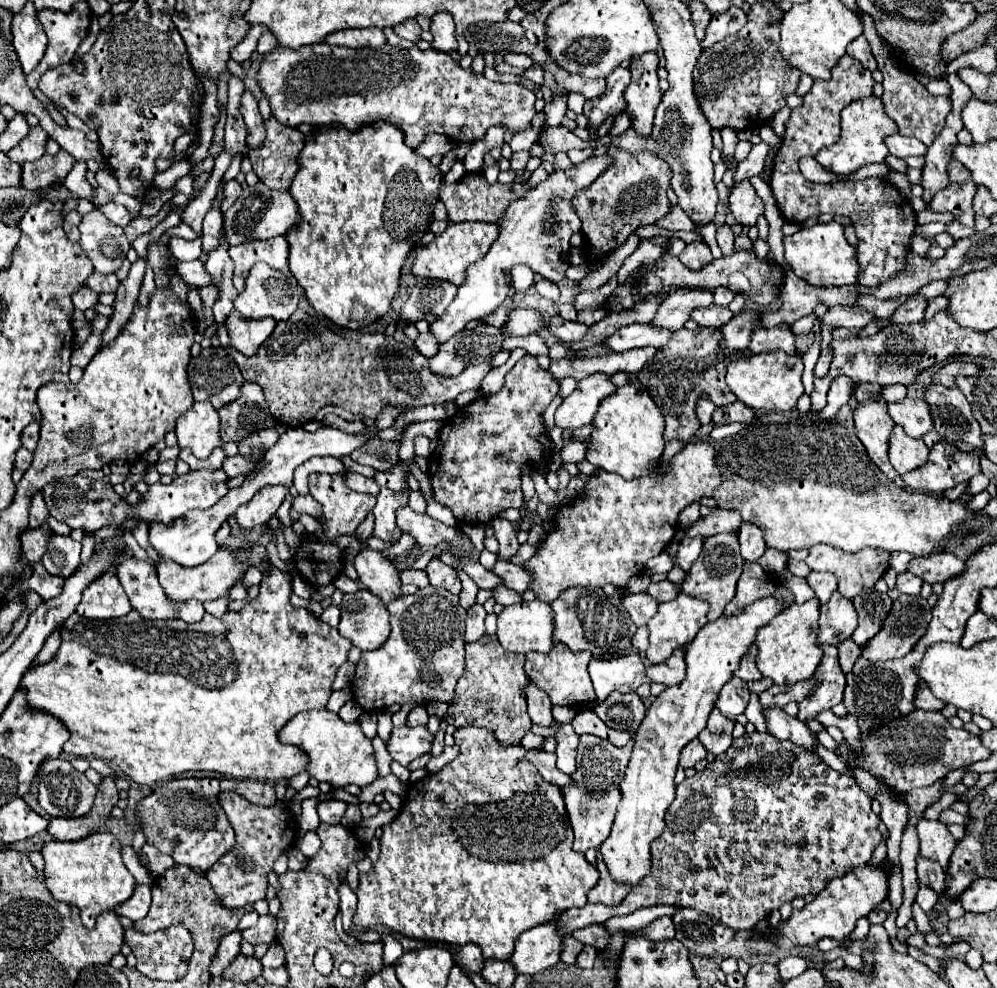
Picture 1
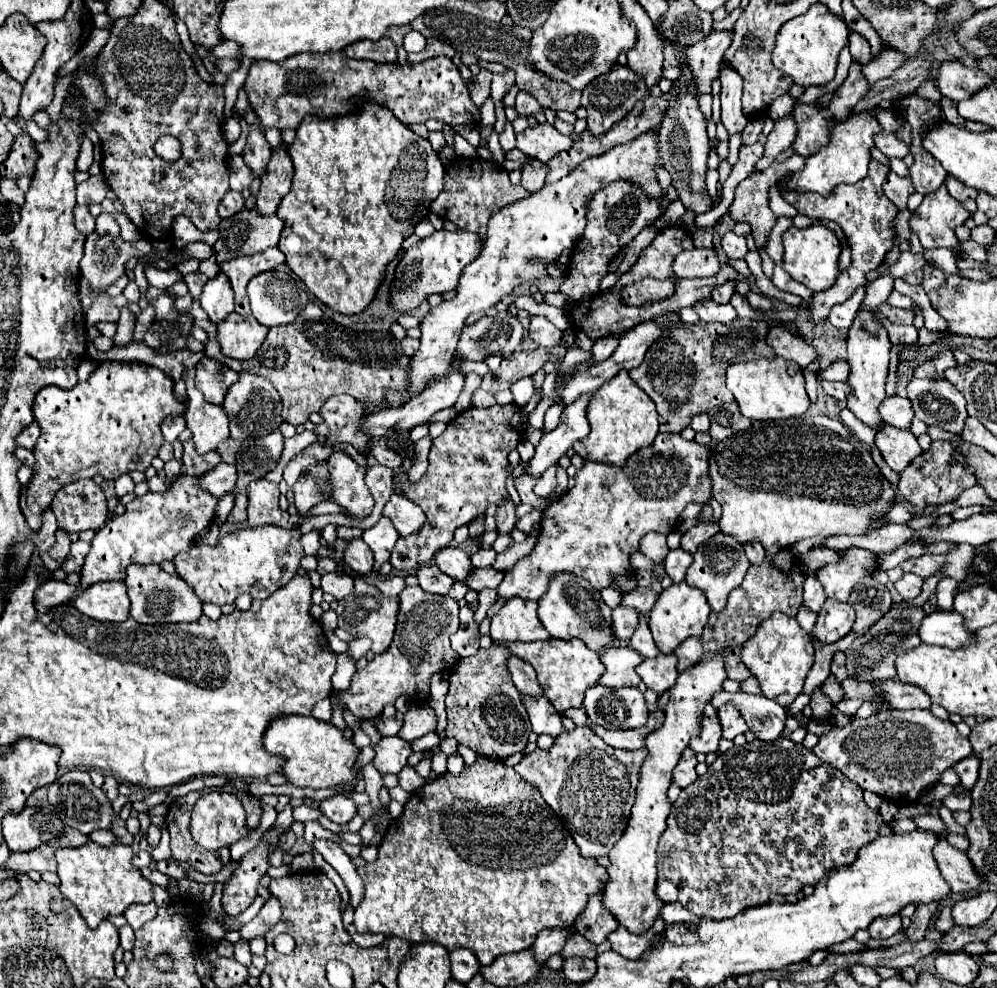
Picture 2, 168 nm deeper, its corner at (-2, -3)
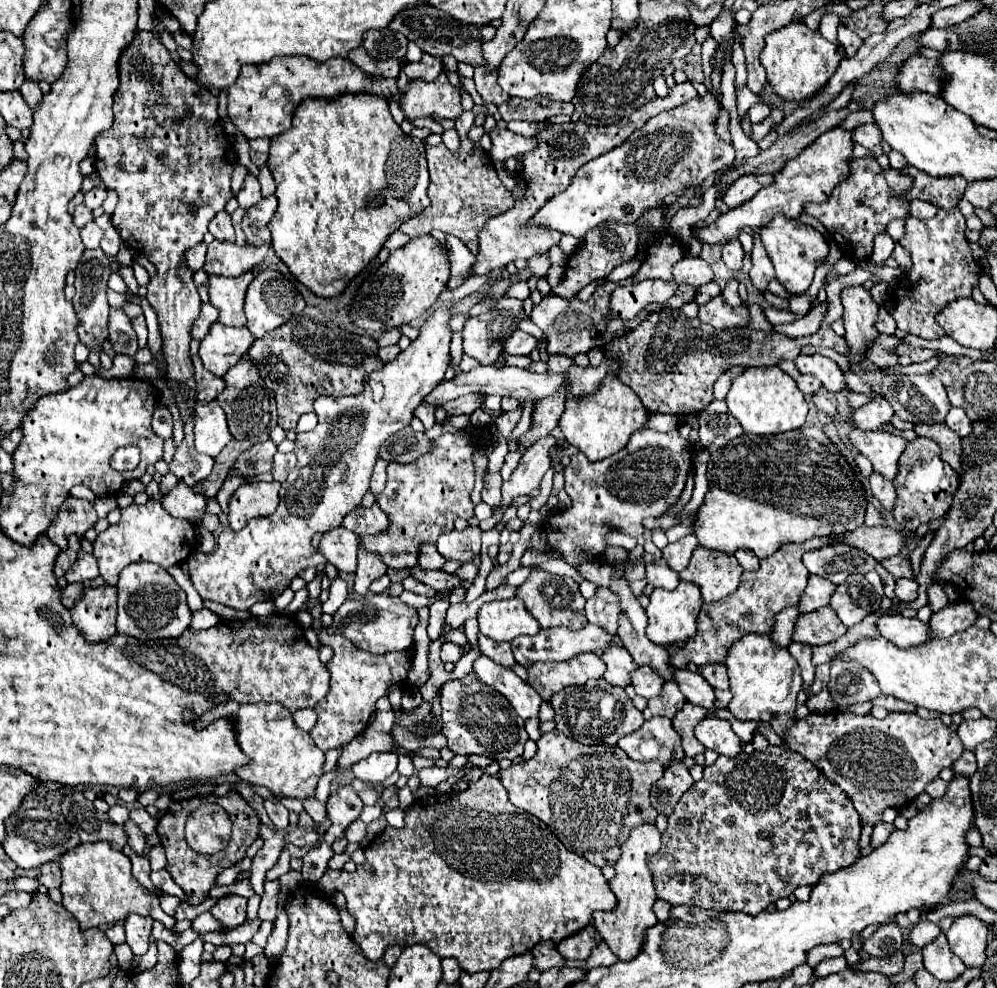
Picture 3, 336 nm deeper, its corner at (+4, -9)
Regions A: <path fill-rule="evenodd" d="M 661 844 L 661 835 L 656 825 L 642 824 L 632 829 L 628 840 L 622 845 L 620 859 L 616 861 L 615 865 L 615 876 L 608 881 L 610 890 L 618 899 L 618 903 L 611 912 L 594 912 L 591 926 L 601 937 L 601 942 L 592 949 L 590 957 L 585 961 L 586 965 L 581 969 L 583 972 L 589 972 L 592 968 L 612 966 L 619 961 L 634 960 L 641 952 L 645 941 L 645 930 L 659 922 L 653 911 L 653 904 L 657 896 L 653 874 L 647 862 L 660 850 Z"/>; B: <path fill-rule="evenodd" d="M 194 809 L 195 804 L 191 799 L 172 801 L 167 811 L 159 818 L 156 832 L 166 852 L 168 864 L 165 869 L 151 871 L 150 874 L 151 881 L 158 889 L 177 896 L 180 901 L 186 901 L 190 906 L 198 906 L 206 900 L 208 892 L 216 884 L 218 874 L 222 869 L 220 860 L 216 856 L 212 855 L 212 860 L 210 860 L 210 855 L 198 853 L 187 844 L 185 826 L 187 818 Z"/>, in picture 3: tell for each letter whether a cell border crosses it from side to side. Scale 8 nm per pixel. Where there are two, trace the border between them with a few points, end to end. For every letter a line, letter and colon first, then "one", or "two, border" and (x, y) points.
A: two, border (601, 940), (610, 950), (619, 960)
B: two, border (165, 868), (171, 879), (184, 892), (186, 900)

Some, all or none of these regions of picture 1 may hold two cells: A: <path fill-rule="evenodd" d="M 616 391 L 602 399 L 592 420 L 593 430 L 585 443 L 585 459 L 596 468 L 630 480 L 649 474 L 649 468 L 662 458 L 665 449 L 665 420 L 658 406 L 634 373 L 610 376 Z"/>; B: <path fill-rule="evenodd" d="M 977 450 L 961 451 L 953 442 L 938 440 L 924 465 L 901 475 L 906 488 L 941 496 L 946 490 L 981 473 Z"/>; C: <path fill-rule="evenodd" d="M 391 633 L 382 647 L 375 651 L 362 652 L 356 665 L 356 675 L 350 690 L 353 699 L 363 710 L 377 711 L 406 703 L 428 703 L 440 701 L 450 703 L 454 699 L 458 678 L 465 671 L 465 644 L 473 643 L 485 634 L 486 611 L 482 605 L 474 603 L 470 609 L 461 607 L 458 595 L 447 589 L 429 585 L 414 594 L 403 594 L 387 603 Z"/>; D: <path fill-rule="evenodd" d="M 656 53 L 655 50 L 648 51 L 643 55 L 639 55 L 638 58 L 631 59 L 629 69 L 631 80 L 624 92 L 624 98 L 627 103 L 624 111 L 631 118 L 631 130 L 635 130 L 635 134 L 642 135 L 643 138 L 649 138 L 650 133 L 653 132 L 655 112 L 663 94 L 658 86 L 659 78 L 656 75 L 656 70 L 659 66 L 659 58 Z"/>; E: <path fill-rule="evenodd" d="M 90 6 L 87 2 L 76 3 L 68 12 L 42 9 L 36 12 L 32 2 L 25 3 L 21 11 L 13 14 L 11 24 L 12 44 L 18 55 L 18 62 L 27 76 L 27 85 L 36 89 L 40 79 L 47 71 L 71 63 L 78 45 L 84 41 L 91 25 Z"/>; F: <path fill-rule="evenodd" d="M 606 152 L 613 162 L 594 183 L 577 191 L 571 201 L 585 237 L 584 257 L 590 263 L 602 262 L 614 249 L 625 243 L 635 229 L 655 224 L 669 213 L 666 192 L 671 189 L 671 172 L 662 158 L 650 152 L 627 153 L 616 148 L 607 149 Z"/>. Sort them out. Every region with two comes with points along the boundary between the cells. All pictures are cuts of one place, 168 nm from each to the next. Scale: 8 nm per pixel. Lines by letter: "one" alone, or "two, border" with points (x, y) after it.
A: one
B: one
C: two, border (466, 610), (463, 632), (464, 644)
D: one
E: two, border (37, 12), (37, 19), (46, 35), (46, 46), (41, 58), (27, 76)
F: one

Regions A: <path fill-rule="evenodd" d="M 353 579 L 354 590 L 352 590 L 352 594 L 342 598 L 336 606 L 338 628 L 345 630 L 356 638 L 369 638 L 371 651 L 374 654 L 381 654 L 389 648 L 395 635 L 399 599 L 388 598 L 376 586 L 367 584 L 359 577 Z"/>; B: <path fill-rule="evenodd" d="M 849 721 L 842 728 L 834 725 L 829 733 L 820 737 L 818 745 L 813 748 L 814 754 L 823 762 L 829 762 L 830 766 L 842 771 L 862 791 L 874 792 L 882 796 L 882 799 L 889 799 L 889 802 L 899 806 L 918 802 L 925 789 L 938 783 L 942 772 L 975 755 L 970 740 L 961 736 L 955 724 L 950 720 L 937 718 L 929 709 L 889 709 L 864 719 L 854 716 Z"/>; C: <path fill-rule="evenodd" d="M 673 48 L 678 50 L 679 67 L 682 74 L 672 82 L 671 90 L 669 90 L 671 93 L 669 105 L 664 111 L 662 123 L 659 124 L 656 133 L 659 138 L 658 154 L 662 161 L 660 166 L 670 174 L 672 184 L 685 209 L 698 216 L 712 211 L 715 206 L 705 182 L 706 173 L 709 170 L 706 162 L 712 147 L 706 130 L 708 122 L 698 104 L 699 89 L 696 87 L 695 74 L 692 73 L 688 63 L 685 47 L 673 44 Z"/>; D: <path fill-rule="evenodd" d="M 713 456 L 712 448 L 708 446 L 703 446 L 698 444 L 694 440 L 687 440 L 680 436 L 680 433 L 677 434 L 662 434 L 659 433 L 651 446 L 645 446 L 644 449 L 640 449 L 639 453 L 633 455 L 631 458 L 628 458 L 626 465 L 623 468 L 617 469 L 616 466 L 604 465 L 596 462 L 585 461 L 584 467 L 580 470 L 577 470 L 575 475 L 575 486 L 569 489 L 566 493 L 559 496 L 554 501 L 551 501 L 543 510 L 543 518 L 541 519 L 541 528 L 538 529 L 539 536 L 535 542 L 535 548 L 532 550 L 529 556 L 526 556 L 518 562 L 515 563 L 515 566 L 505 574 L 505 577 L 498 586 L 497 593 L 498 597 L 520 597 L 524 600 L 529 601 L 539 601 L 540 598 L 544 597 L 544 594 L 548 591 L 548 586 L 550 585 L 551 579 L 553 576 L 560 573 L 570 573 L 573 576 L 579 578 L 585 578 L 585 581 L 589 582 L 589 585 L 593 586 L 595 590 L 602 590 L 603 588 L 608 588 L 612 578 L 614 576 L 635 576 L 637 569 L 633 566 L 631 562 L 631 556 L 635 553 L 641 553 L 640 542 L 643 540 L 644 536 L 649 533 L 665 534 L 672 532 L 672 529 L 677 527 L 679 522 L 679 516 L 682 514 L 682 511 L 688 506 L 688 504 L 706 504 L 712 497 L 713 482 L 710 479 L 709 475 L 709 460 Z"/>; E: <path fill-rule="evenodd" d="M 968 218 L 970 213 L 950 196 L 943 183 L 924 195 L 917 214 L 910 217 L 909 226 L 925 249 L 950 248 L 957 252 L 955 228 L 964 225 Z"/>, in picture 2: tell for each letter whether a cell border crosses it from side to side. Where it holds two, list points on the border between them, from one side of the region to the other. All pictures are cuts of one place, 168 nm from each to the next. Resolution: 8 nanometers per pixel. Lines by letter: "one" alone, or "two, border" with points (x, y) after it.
A: one
B: one
C: one
D: one
E: one

